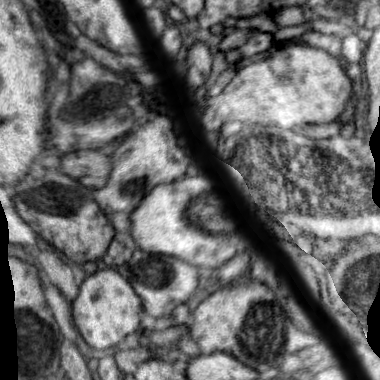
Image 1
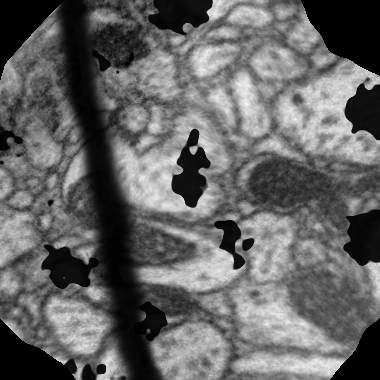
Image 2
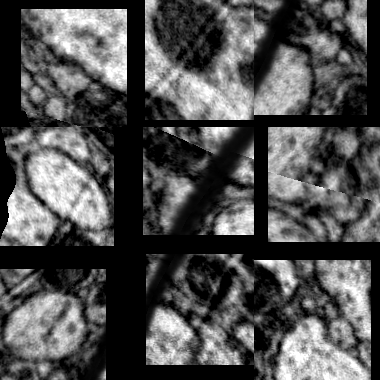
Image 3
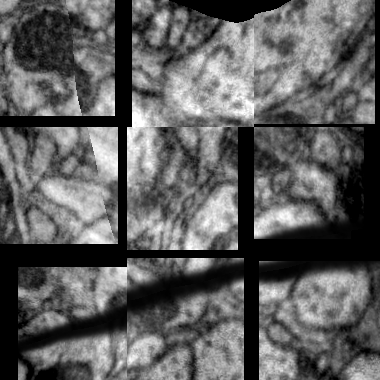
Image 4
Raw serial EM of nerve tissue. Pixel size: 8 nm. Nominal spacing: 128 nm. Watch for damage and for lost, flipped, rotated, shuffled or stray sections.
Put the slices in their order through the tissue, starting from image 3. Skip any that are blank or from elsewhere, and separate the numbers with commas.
3, 4, 2, 1

